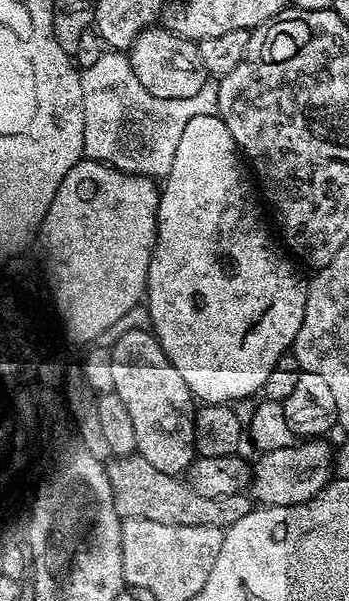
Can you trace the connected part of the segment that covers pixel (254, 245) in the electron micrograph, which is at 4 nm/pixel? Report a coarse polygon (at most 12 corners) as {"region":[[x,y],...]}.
{"region":[[218,114],[161,184],[145,307],[194,399],[262,393],[307,284]]}

